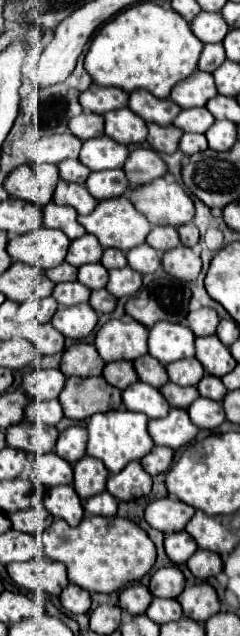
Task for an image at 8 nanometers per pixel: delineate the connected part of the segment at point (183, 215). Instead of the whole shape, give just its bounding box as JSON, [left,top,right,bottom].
[128,178,194,226]

